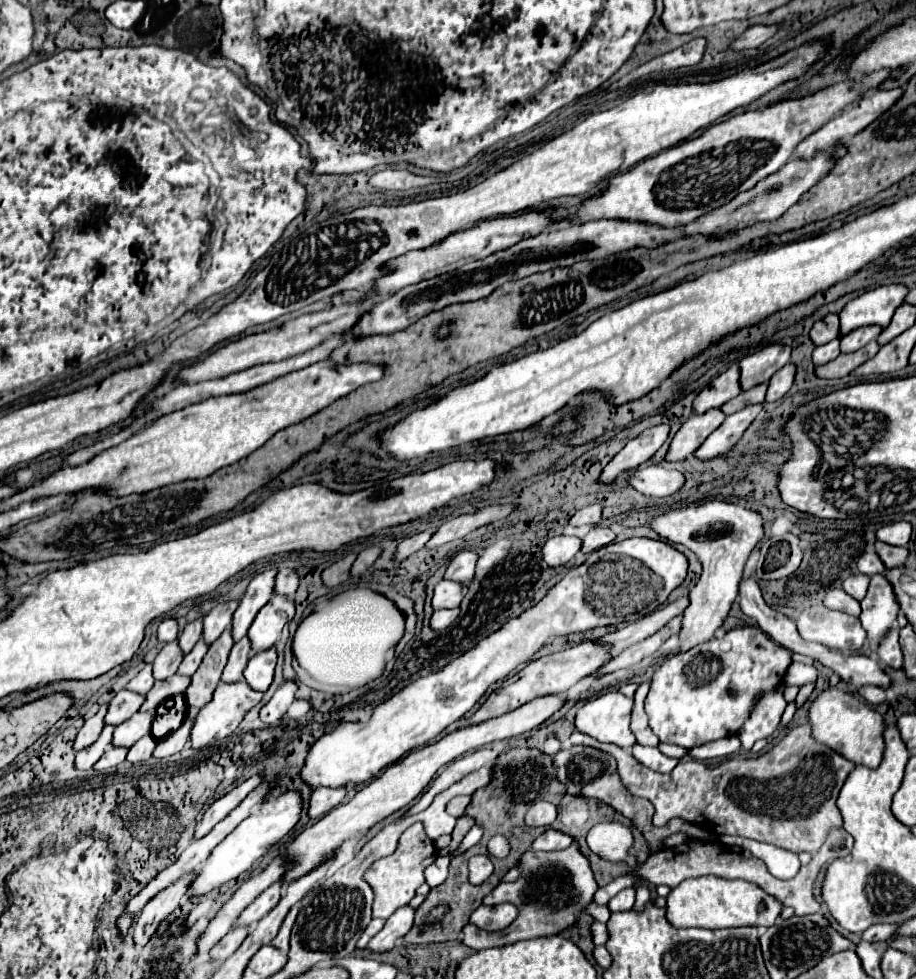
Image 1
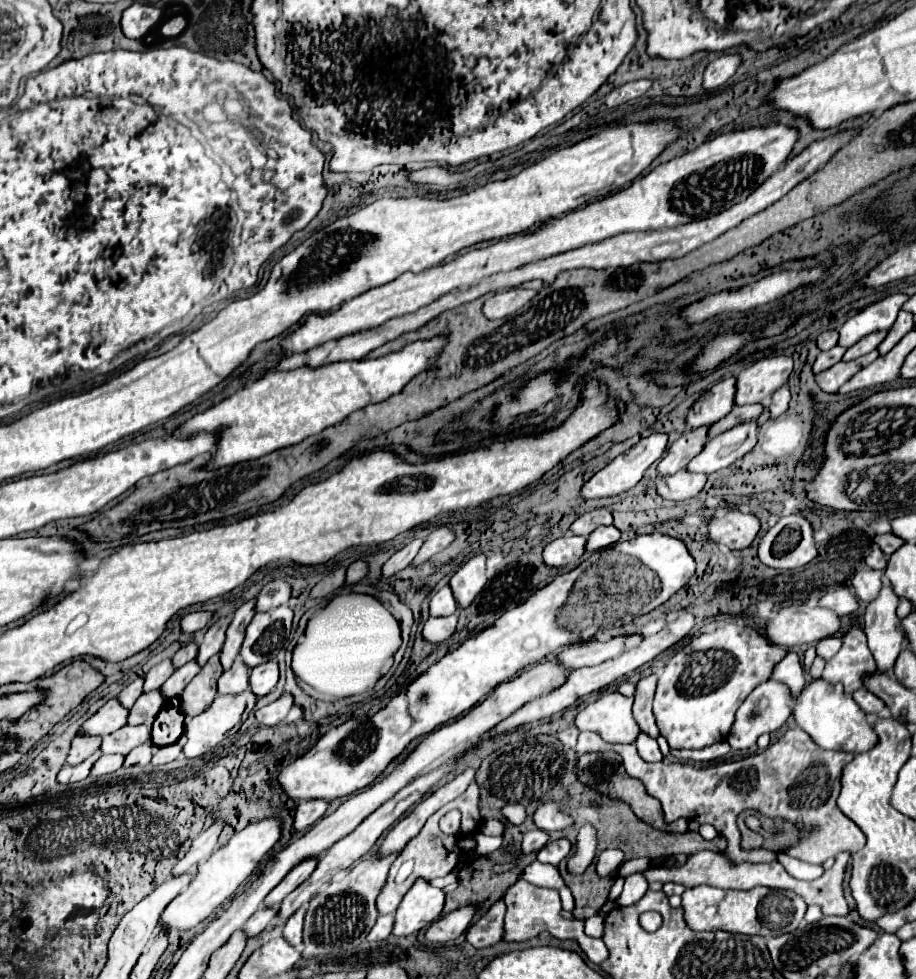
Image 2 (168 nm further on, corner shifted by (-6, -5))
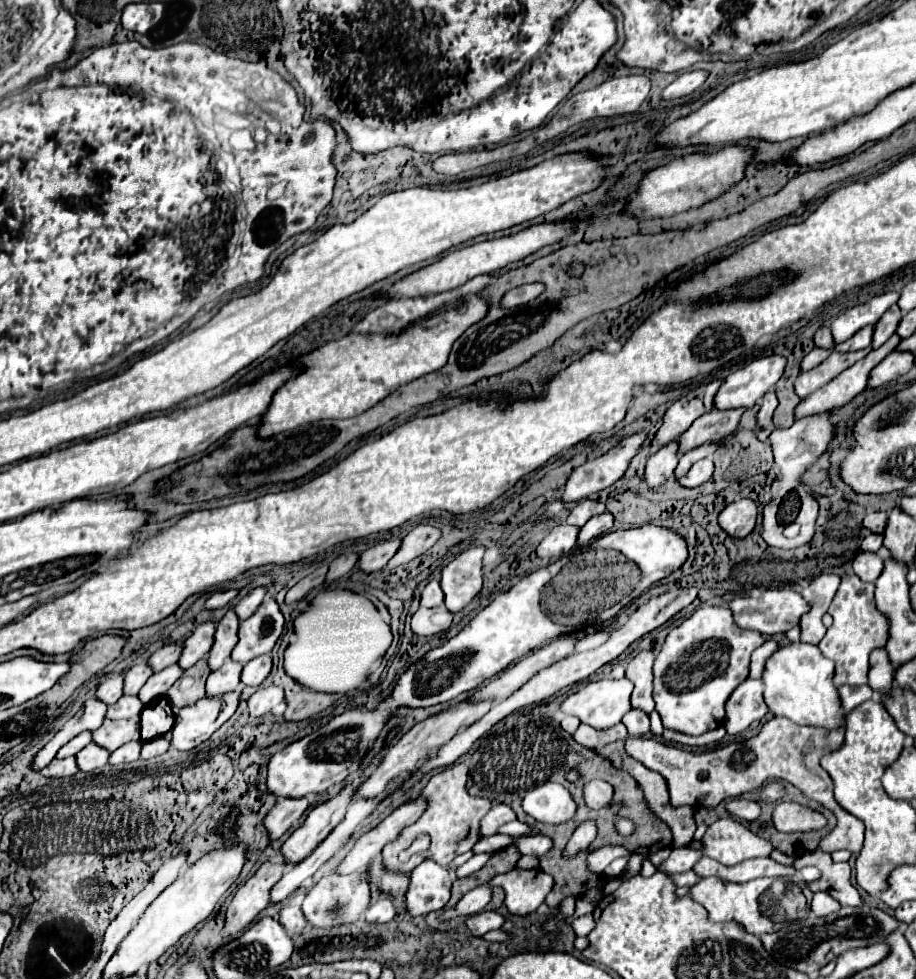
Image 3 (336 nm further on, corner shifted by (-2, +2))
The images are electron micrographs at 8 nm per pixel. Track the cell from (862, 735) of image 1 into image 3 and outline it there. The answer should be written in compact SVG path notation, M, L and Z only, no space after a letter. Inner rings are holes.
M803 641L785 643L765 661L765 669L761 675L765 683L763 697L767 709L773 715L787 717L797 725L821 725L825 729L833 729L833 725L843 725L843 719L839 719L841 701L831 677L833 661L823 657L817 645Z

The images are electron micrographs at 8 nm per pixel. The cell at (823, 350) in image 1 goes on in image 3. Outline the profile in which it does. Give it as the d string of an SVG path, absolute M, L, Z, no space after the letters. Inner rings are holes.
M815 347L811 353L807 353L803 359L801 359L801 371L809 371L813 367L817 367L825 357L829 357L831 351L825 351L825 349L819 349Z

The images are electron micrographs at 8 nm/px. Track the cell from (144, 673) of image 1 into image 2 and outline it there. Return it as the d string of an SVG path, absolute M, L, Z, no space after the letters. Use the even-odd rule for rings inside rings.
M137 678L137 680L133 680L121 694L119 694L119 700L121 700L121 704L125 706L125 708L133 708L133 704L135 704L135 700L143 694L143 678Z

